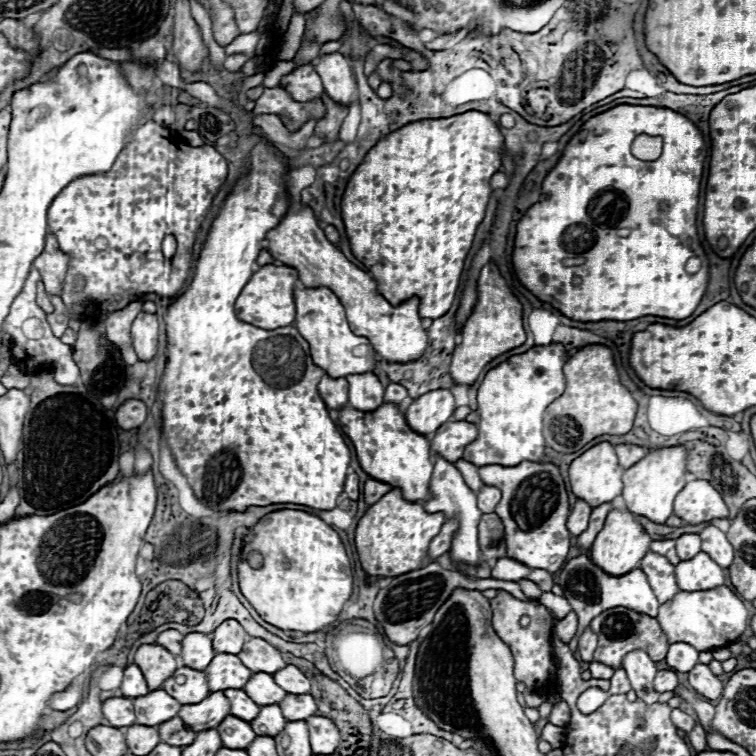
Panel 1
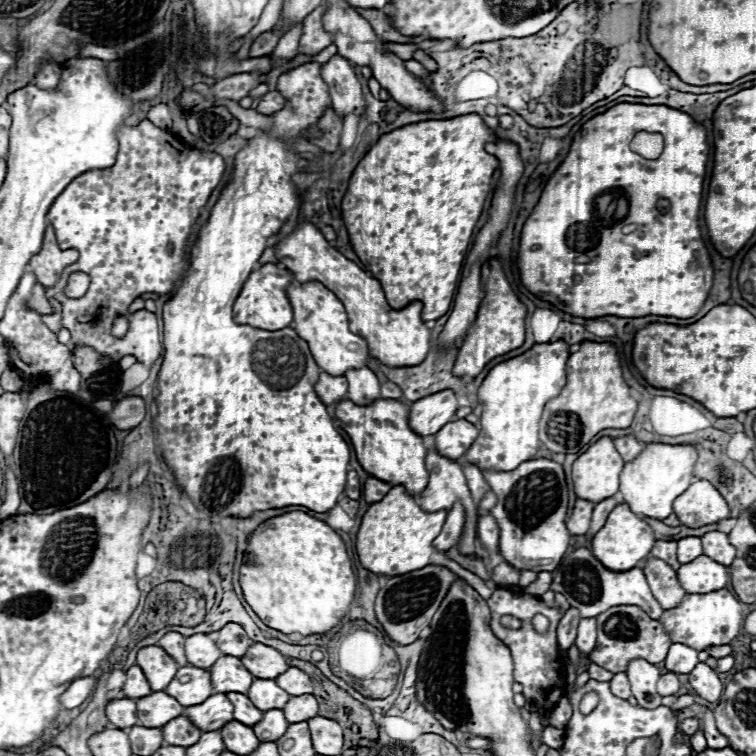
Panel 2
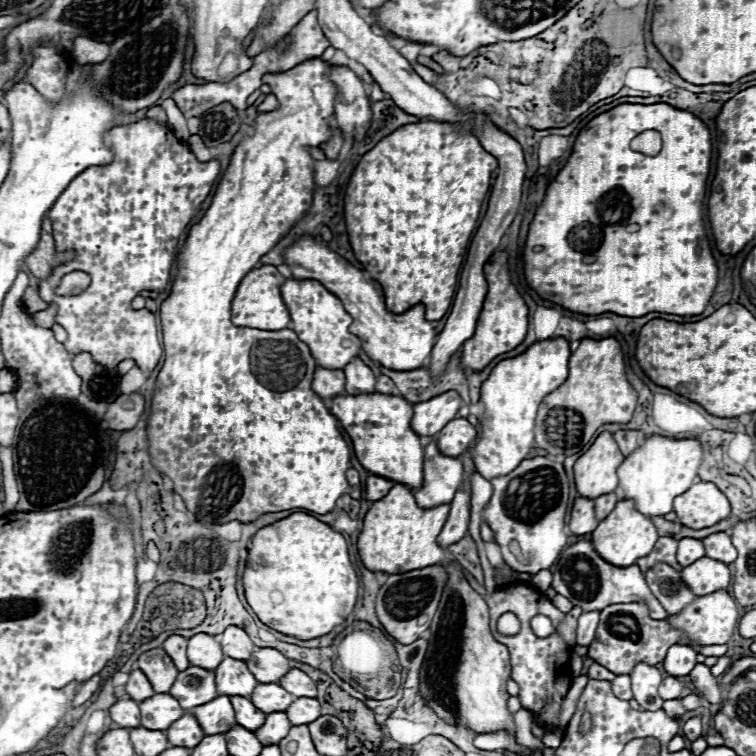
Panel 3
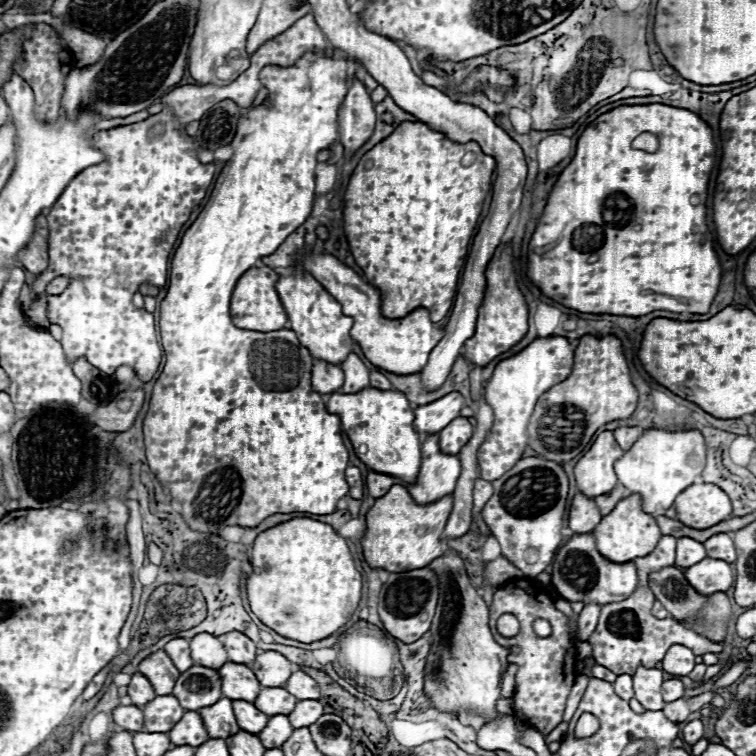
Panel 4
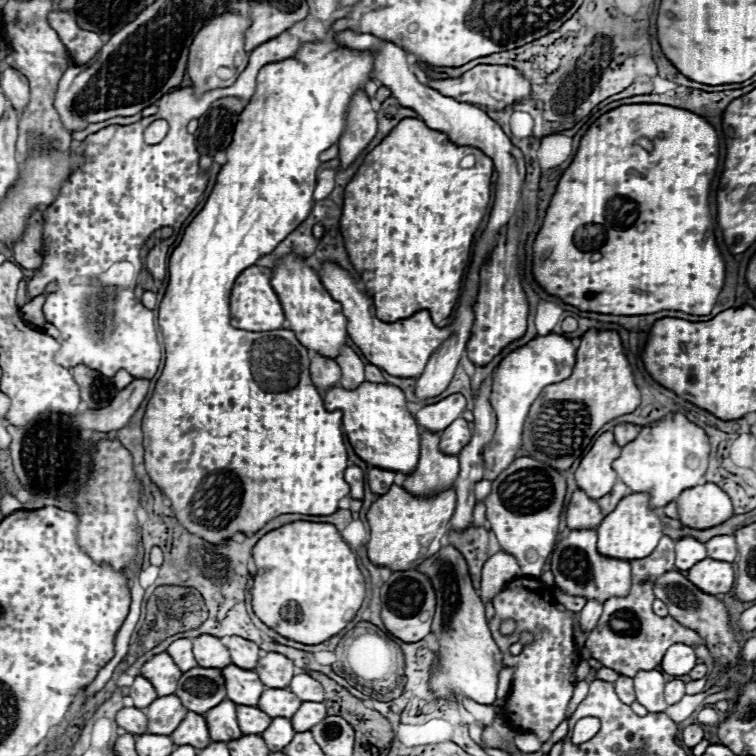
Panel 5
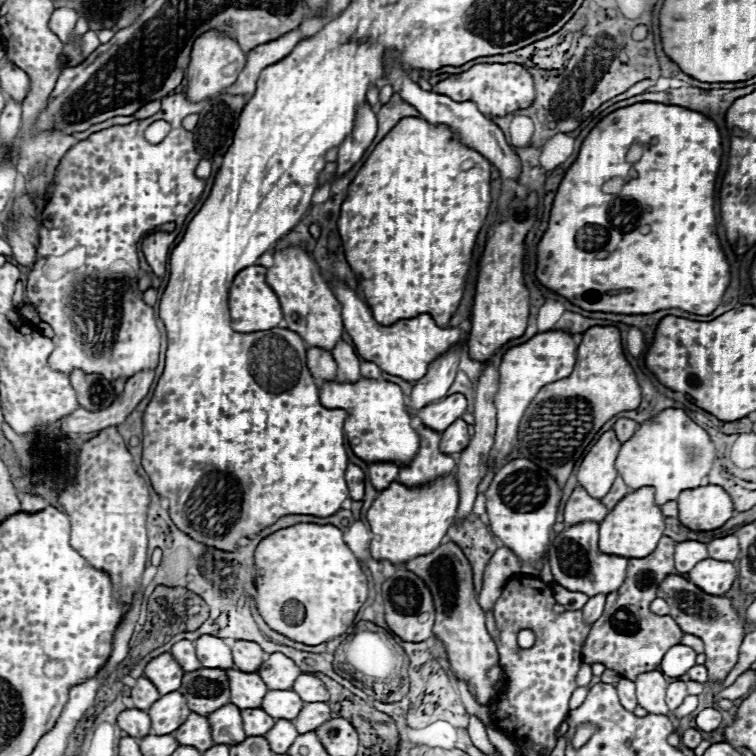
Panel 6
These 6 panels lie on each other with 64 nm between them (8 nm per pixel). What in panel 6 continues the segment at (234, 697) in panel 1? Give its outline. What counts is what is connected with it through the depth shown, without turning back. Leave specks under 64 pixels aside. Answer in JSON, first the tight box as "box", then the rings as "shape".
{"box":[242,708,276,736],"shape":[[[262,708],[242,710],[242,720],[246,736],[264,736],[272,728],[272,724],[276,724],[276,720],[270,718]]]}

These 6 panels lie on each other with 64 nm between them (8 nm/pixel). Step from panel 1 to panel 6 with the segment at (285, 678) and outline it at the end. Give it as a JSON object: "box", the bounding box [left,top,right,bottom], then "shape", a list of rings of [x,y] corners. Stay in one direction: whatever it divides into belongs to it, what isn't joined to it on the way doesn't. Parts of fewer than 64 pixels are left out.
{"box":[292,674,330,702],"shape":[[[300,674],[292,690],[298,692],[304,702],[328,702],[330,700],[330,694],[324,682],[318,680],[314,674]]]}

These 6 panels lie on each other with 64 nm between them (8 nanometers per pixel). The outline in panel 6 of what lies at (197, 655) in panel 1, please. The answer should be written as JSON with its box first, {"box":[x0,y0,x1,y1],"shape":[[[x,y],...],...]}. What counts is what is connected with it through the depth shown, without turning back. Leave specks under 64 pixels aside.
{"box":[196,636,232,668],"shape":[[[200,636],[196,640],[196,656],[200,656],[200,662],[204,668],[232,668],[232,650],[230,646],[216,636]]]}

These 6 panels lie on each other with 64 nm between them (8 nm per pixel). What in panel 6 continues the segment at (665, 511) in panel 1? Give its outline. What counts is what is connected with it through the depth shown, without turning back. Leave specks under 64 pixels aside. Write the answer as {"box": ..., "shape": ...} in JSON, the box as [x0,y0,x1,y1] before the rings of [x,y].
{"box":[616,408,716,506],"shape":[[[666,408],[642,422],[636,434],[622,444],[616,468],[632,490],[654,486],[656,504],[662,506],[670,500],[676,500],[682,490],[706,486],[708,480],[704,478],[712,470],[716,458],[714,454],[714,442],[704,428],[700,428],[682,408]]]}

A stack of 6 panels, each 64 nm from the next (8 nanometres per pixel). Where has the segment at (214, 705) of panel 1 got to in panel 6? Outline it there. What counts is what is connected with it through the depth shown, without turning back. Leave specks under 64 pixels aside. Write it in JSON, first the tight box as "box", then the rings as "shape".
{"box":[208,704,246,746],"shape":[[[228,704],[228,708],[218,708],[216,712],[212,712],[212,716],[208,716],[208,720],[212,726],[214,744],[234,746],[246,738],[240,708],[236,708],[234,704]]]}

